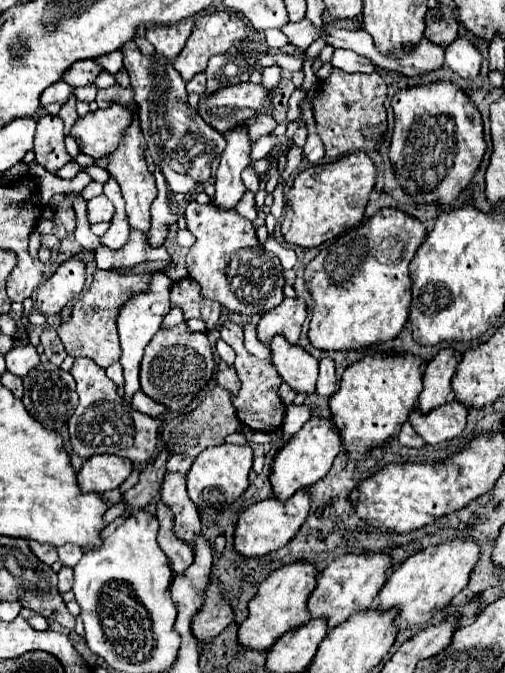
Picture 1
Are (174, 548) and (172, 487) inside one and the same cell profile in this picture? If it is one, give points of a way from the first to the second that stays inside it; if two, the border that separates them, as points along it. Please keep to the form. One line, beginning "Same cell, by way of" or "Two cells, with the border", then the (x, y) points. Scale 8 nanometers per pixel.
Two cells, with the border (159, 498), (169, 507), (169, 510), (172, 512), (173, 532), (179, 537), (179, 540), (183, 540), (183, 542), (193, 545)

